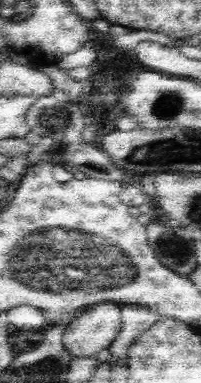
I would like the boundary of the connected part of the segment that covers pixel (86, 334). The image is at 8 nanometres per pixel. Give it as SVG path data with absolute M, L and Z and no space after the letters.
M104 302L86 308L67 325L63 343L72 357L96 357L121 330L121 304Z

